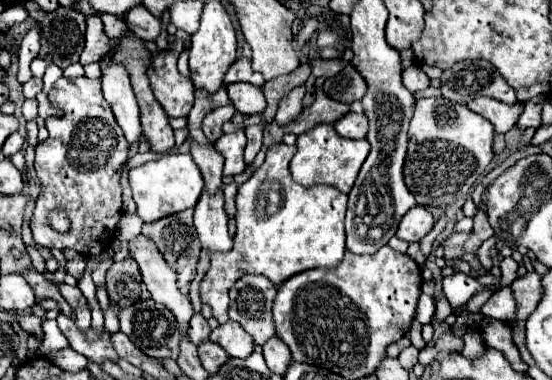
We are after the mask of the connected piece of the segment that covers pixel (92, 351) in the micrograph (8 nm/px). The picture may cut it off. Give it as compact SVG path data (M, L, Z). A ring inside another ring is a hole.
M59 313L59 317L57 317L57 325L59 325L61 333L69 339L71 349L85 355L87 359L93 359L95 363L99 363L103 359L111 359L111 361L119 359L115 349L111 347L107 331L103 331L101 335L97 335L93 329L89 329L87 333L81 333L75 327L75 323L69 317L65 317L63 313Z

